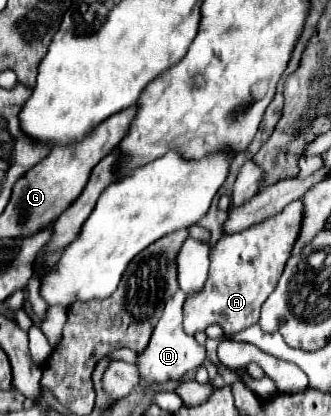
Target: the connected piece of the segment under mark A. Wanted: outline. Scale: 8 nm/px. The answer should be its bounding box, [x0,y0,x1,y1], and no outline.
[183,201,303,335]

